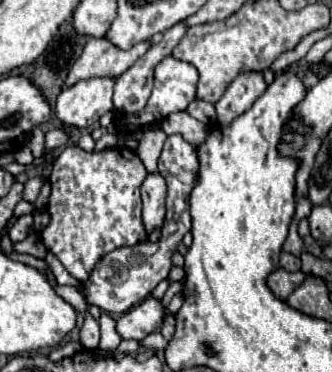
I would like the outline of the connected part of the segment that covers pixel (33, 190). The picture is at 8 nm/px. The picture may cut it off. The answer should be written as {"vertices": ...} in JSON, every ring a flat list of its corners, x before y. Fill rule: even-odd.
{"vertices":[[42,176,30,178,30,180,26,182,26,188,24,188,24,200,26,200,26,202,34,202,34,200,38,198,38,194,40,194,42,184,44,184,44,178,42,178]]}

